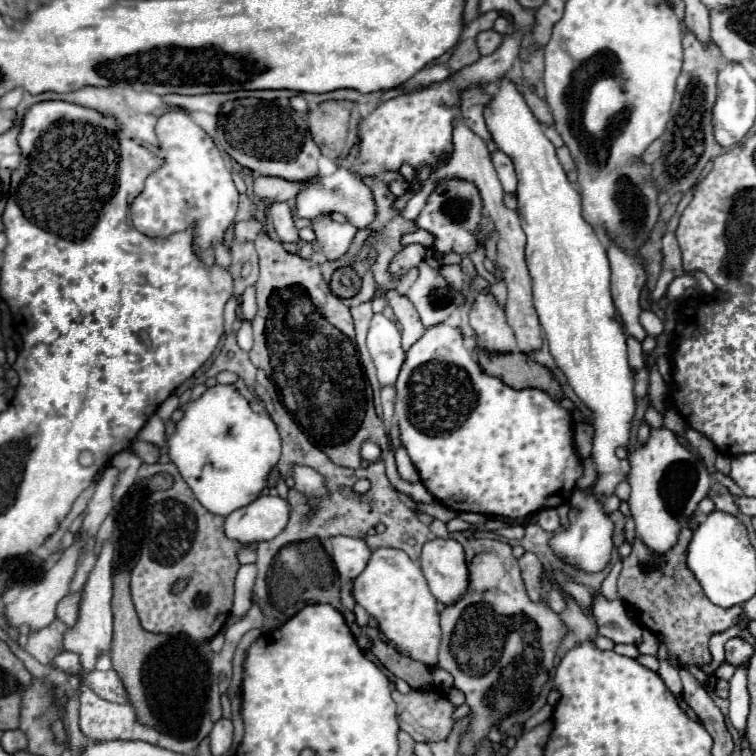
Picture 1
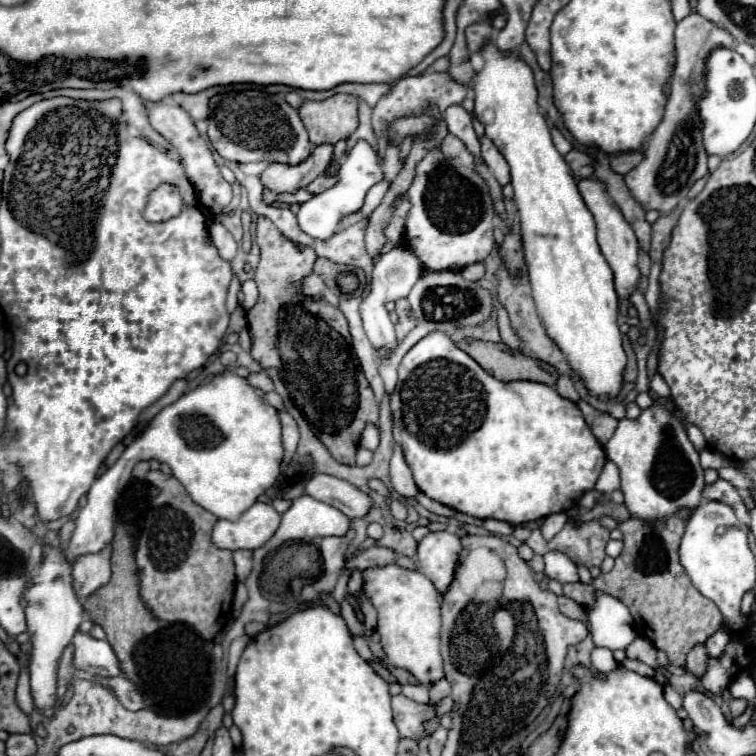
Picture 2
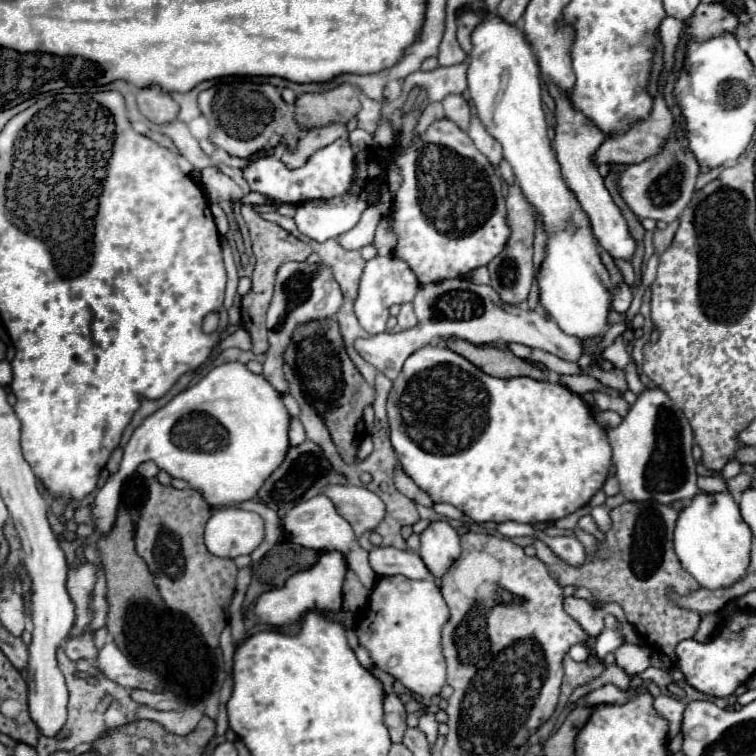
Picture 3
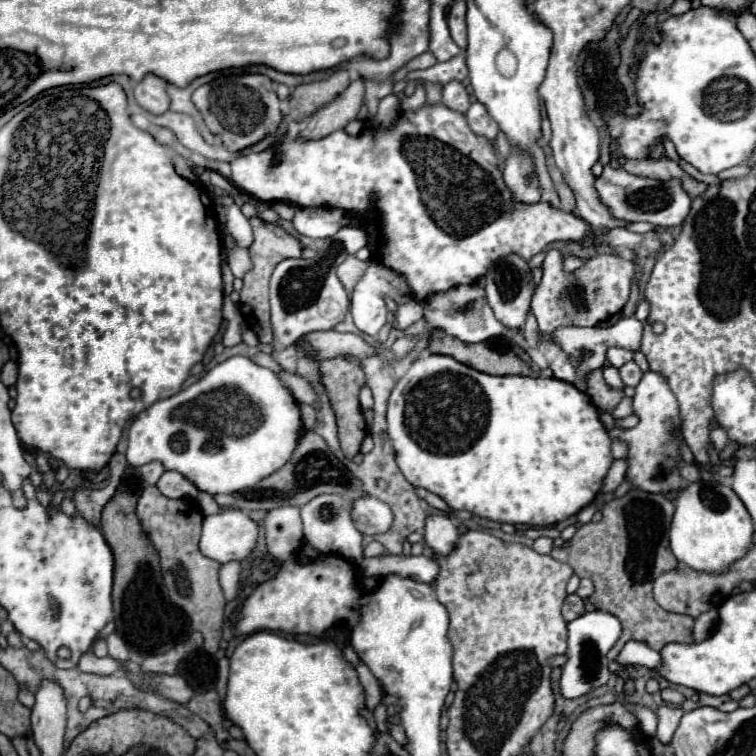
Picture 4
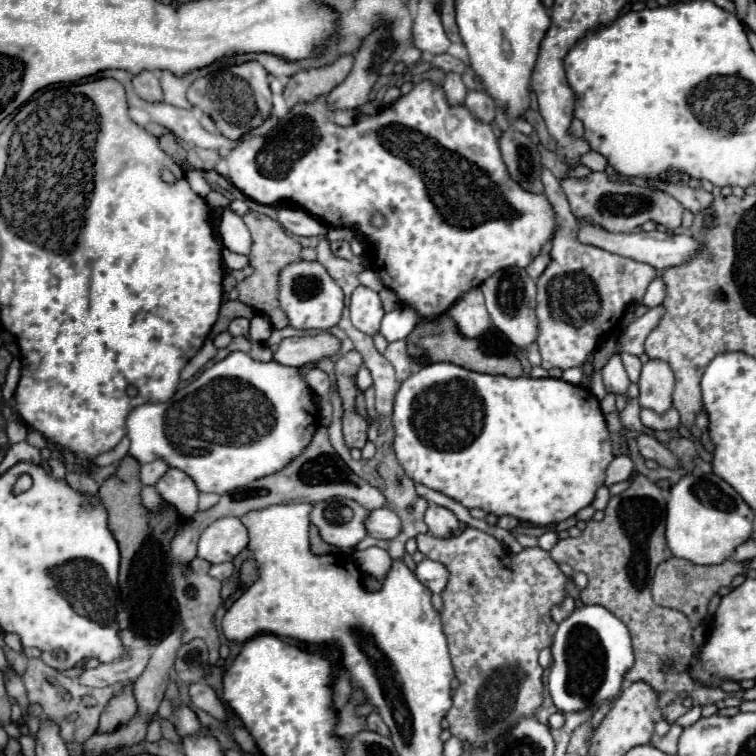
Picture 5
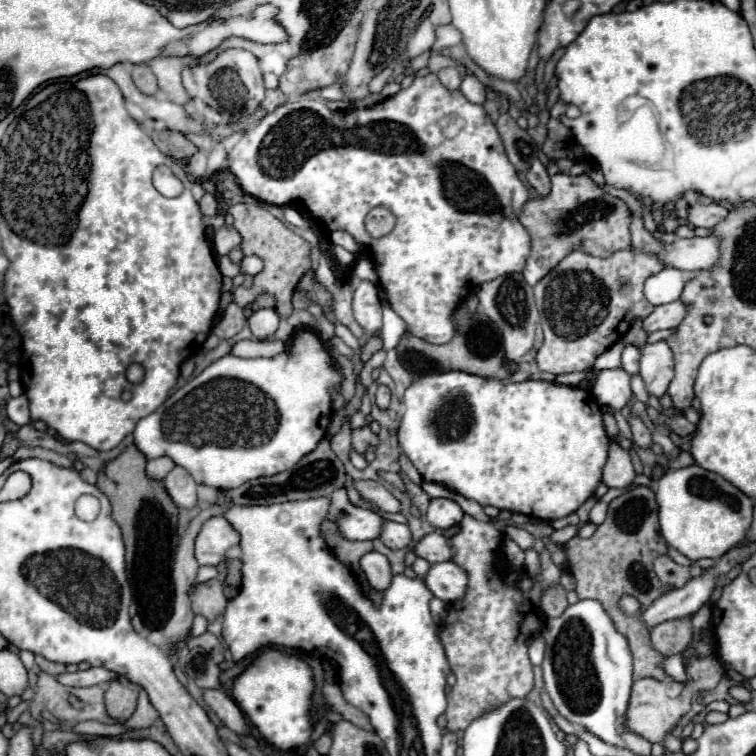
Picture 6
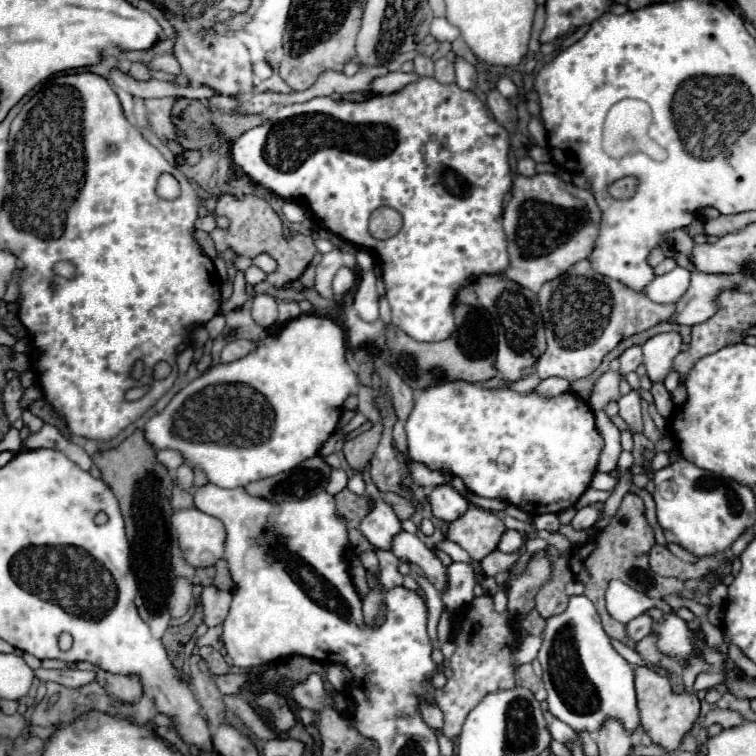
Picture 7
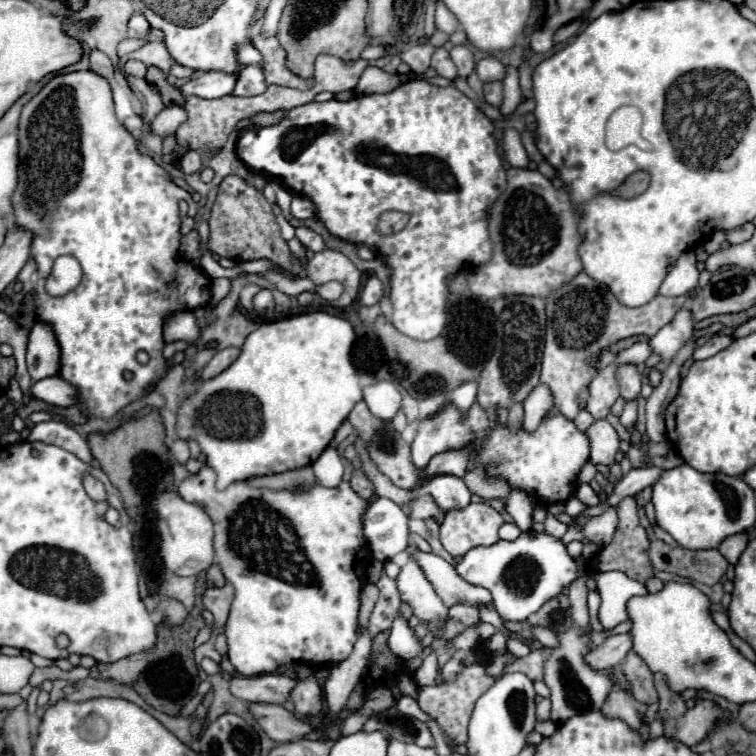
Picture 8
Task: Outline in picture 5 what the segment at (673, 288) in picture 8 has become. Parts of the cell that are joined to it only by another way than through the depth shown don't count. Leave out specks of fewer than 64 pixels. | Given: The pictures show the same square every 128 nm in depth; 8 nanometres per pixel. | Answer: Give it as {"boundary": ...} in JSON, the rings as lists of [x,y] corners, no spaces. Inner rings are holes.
{"boundary":[[[658,276],[656,280],[650,282],[650,286],[648,286],[646,294],[644,294],[642,304],[646,304],[648,308],[654,308],[654,306],[662,304],[664,298],[666,298],[666,284],[664,284],[664,280]]]}

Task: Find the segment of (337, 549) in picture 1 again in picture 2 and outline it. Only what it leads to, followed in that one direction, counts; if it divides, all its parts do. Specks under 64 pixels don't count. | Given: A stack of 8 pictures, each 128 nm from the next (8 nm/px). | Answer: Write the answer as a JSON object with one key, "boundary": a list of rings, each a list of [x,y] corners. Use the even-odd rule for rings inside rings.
{"boundary":[[[372,546],[370,550],[362,552],[360,556],[354,554],[348,562],[350,568],[360,568],[360,570],[376,568],[376,566],[388,566],[388,564],[396,564],[396,566],[402,566],[402,568],[408,568],[408,570],[418,570],[418,566],[412,558],[400,556],[392,548],[382,548],[382,546]]]}

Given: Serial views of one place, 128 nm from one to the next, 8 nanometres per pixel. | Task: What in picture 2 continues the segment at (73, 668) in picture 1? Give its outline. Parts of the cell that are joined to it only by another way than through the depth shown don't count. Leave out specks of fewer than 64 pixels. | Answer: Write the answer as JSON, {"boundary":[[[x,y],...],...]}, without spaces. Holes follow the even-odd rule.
{"boundary":[[[76,632],[74,636],[74,666],[100,678],[122,676],[120,662],[106,640],[96,640],[88,634]]]}

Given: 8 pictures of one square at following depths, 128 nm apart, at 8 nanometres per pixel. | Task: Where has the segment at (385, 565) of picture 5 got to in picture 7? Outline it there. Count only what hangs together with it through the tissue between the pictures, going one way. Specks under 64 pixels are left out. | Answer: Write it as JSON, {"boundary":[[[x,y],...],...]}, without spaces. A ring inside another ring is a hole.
{"boundary":[[[374,550],[362,552],[360,560],[362,560],[362,566],[364,566],[366,570],[370,570],[372,574],[378,574],[378,558],[376,558],[376,552],[374,552]],[[372,588],[368,596],[364,596],[364,622],[366,626],[372,626],[374,624],[374,618],[378,614],[378,608],[384,600],[384,594],[382,594],[382,588]]]}

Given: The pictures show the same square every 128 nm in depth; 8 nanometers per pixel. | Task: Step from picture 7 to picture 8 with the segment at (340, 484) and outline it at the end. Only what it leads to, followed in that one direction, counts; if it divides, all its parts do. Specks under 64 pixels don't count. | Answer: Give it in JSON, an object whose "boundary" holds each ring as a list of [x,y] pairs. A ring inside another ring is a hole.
{"boundary":[[[328,446],[324,450],[324,454],[320,454],[320,458],[312,464],[312,470],[314,470],[318,484],[334,486],[334,480],[342,478],[342,474],[344,474],[344,466],[342,466],[342,460],[340,460],[336,448]]]}

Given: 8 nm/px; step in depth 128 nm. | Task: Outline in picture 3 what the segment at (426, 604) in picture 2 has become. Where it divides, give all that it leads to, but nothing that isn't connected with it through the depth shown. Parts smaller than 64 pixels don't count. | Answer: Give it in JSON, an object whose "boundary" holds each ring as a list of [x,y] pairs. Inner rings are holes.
{"boundary":[[[389,576],[379,581],[369,600],[368,608],[355,631],[364,646],[370,652],[372,662],[394,676],[402,686],[420,696],[422,710],[418,716],[418,730],[426,736],[428,746],[434,748],[438,736],[438,720],[428,712],[432,698],[440,696],[442,686],[446,684],[446,660],[442,656],[440,634],[448,622],[448,606],[440,594],[440,588],[434,580],[408,580],[400,576]]]}

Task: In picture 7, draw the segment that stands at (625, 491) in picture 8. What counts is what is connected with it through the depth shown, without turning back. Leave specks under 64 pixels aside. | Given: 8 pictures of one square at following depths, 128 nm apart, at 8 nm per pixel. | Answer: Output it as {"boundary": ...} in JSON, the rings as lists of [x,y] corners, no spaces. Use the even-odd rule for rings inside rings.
{"boundary":[[[586,506],[586,508],[580,508],[572,520],[572,526],[574,528],[590,528],[596,524],[596,520],[600,518],[600,510],[594,508],[594,506]]]}

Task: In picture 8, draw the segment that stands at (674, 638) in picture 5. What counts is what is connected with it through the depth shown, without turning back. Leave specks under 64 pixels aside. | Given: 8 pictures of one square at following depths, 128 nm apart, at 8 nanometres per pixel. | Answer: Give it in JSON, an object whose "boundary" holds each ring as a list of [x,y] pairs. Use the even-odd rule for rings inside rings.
{"boundary":[[[624,498],[618,506],[618,528],[616,528],[616,534],[614,534],[614,540],[610,546],[602,548],[600,554],[592,560],[594,562],[594,570],[596,572],[606,572],[606,570],[620,570],[624,574],[628,574],[630,578],[636,578],[638,582],[646,582],[650,576],[652,576],[652,564],[650,564],[650,558],[648,558],[648,546],[650,546],[650,540],[646,536],[646,530],[640,526],[640,520],[638,520],[638,508],[636,508],[636,502],[634,498]]]}

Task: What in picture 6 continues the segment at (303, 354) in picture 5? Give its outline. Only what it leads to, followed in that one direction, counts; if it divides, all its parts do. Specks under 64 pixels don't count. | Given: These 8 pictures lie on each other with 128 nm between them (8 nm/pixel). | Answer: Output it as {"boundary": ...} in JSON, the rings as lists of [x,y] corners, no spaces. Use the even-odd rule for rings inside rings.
{"boundary":[[[240,340],[232,346],[232,352],[234,356],[240,356],[240,358],[258,358],[258,356],[276,356],[284,350],[284,342],[280,340]]]}

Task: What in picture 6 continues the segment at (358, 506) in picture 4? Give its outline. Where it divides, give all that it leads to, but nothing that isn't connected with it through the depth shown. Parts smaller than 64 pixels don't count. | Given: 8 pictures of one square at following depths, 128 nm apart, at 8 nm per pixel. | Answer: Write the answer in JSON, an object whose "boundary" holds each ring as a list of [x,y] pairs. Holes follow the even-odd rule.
{"boundary":[[[386,520],[384,528],[382,528],[382,534],[380,534],[380,540],[392,550],[412,548],[412,532],[406,524],[396,524],[396,522]]]}

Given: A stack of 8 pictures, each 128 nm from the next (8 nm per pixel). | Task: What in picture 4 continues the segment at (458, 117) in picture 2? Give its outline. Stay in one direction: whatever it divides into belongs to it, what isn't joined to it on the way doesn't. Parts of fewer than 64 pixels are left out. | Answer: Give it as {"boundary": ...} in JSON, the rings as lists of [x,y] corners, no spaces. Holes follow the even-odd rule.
{"boundary":[[[452,80],[452,82],[448,82],[448,84],[444,84],[444,104],[450,108],[450,110],[456,110],[456,112],[466,112],[468,110],[468,106],[470,106],[470,96],[468,96],[468,92],[466,92],[466,88],[464,88],[464,84],[462,82],[458,82],[458,80]]]}

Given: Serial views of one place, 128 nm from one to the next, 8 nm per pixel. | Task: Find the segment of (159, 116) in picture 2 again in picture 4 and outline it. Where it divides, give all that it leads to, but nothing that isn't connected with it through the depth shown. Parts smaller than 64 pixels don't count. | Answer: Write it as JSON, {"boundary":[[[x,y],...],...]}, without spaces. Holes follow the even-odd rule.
{"boundary":[[[146,74],[144,80],[140,80],[134,86],[134,98],[136,102],[152,112],[152,114],[162,114],[168,110],[170,102],[168,102],[168,94],[166,94],[166,80],[158,78],[156,74]]]}

